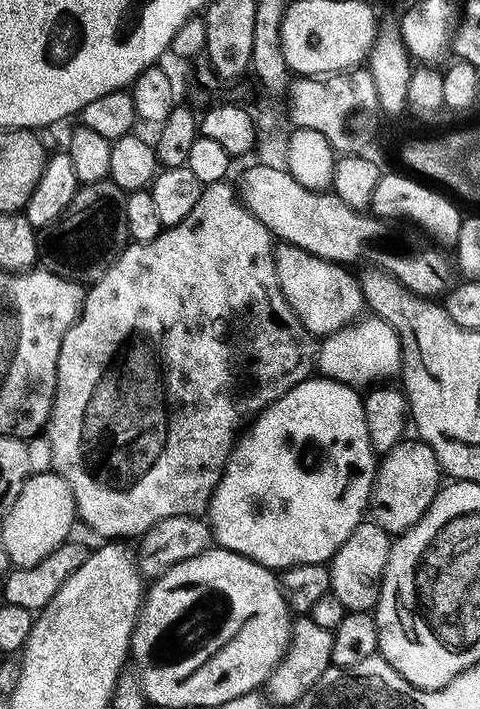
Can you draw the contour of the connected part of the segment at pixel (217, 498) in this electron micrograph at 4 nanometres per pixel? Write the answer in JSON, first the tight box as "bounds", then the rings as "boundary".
{"bounds":[206,378,378,570],"boundary":[[[309,378],[298,386],[294,386],[282,398],[268,405],[259,416],[251,421],[247,431],[237,439],[228,464],[224,467],[222,478],[212,495],[212,502],[208,505],[206,516],[211,523],[215,543],[221,548],[228,548],[232,552],[249,556],[263,568],[273,570],[283,570],[298,564],[323,564],[331,561],[338,546],[342,546],[342,542],[346,542],[346,538],[350,538],[350,534],[360,525],[360,521],[365,519],[372,499],[372,483],[376,477],[378,453],[372,449],[370,434],[366,430],[366,414],[361,393],[351,388],[349,384],[339,384],[337,380]]]}

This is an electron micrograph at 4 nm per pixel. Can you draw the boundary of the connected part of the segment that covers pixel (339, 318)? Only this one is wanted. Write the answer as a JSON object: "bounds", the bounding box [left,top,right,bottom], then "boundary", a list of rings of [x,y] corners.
{"bounds":[275,242,365,338],"boundary":[[[283,242],[275,245],[278,286],[294,314],[311,332],[313,337],[323,338],[340,328],[345,328],[365,311],[364,295],[360,292],[360,281],[351,276],[343,264],[323,260],[293,244]]]}

